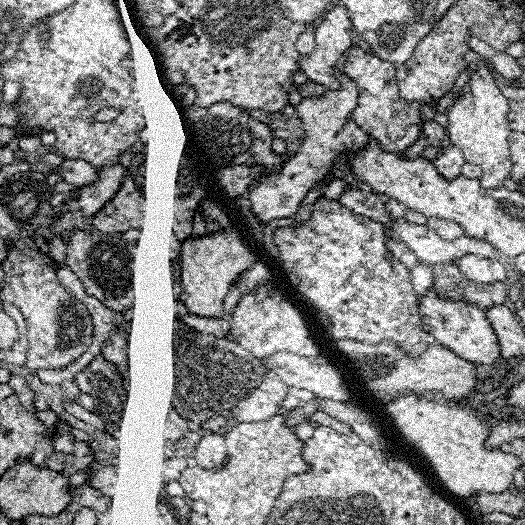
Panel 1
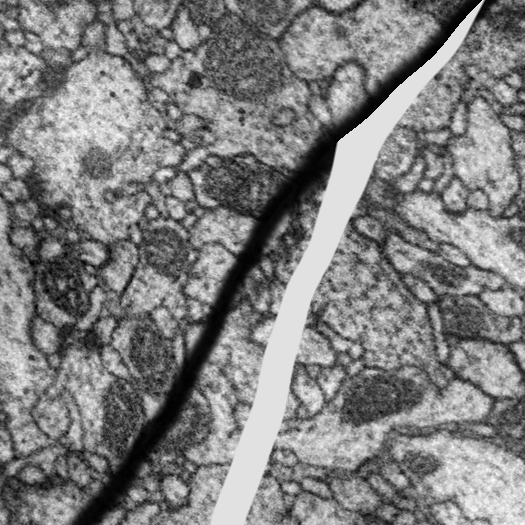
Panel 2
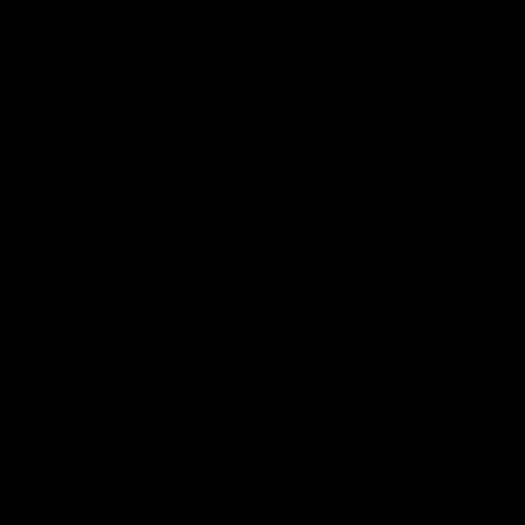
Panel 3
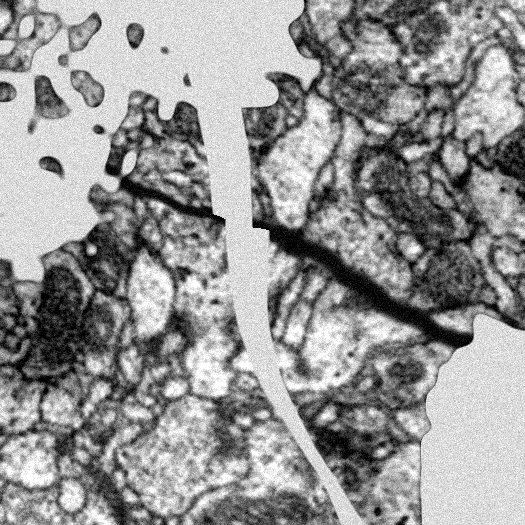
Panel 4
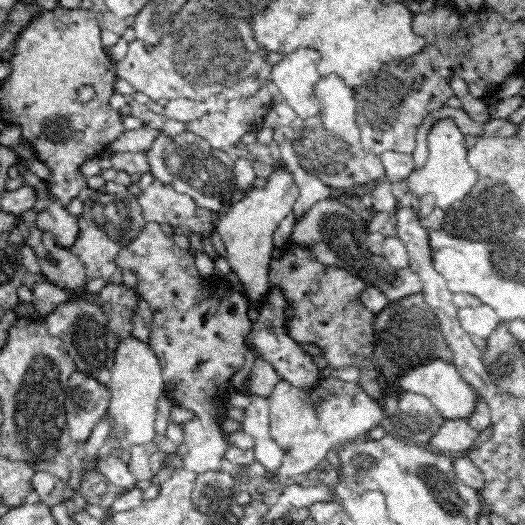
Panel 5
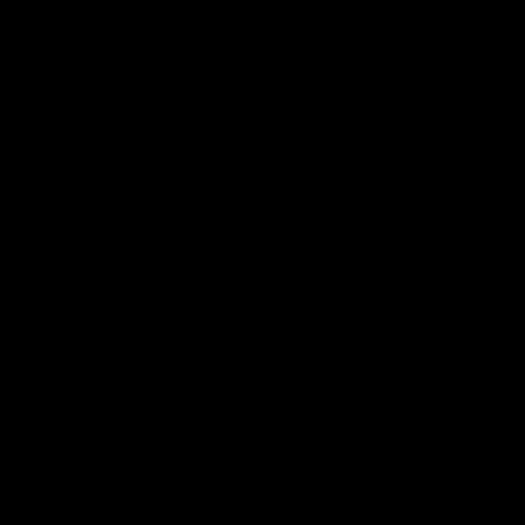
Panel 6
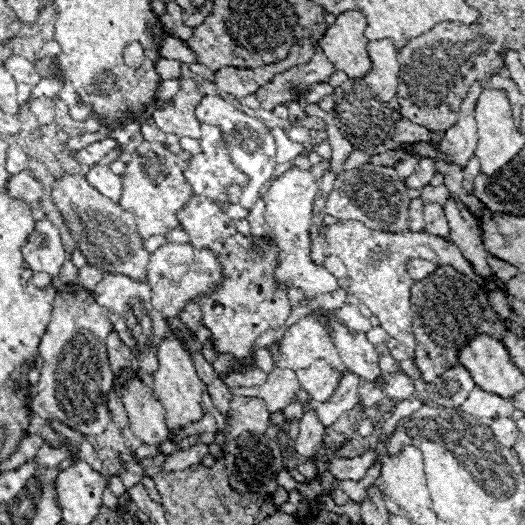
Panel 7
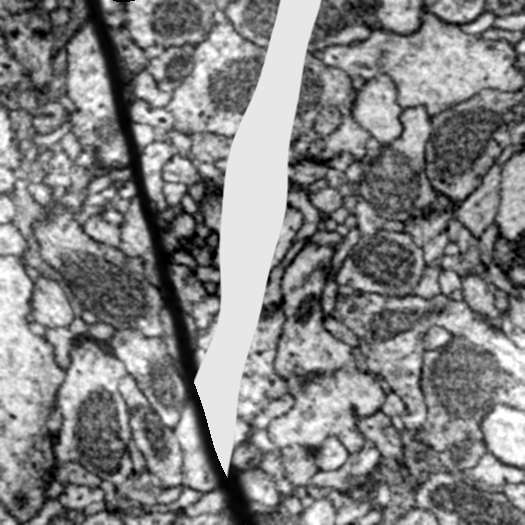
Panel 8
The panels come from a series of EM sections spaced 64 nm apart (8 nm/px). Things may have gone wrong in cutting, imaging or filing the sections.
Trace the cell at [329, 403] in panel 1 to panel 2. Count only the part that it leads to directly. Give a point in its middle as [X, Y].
[352, 494]

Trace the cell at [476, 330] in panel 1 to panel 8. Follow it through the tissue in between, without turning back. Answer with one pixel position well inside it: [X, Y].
[509, 433]

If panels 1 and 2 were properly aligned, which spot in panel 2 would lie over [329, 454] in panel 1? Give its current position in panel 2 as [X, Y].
[306, 520]

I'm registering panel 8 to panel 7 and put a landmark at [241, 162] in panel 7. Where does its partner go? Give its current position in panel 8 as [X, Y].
[206, 224]

